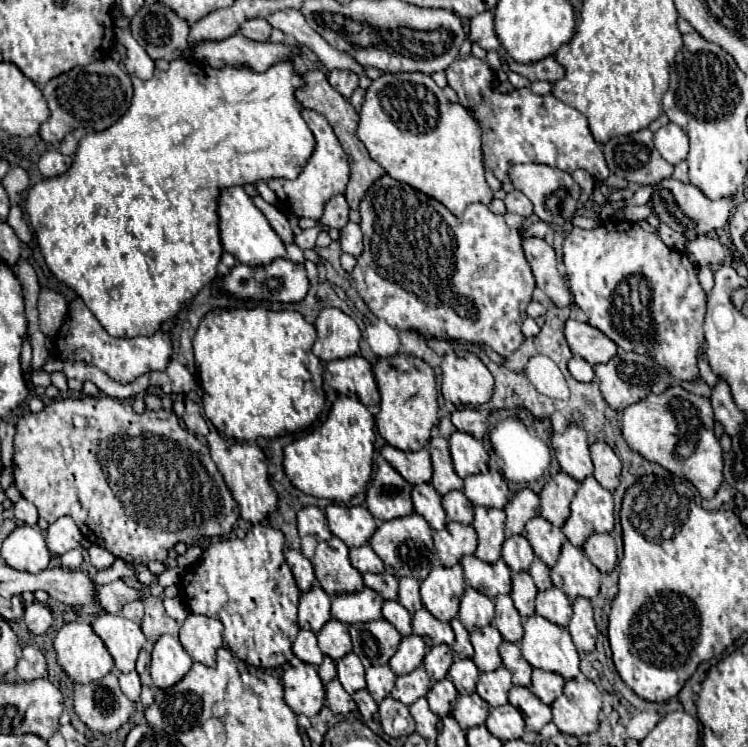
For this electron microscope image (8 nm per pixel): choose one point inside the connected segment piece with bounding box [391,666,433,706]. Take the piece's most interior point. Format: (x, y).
(408, 688)

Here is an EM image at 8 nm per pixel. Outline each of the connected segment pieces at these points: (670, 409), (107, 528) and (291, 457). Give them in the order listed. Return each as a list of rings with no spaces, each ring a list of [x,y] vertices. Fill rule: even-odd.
[[[679,384],[671,386],[671,390],[665,390],[661,396],[649,394],[647,398],[621,410],[621,432],[623,432],[625,442],[635,452],[639,452],[645,460],[663,466],[671,474],[677,474],[679,478],[689,480],[701,492],[701,498],[713,498],[713,494],[721,486],[721,482],[723,482],[723,474],[721,474],[723,452],[721,452],[719,440],[713,434],[713,410],[711,410],[711,402],[707,398],[687,392]]]
[[[103,394],[103,398],[101,396],[99,398],[93,398],[93,396],[65,398],[65,400],[57,398],[57,400],[49,402],[41,412],[19,418],[17,434],[15,434],[13,474],[15,474],[15,484],[21,492],[21,496],[37,506],[37,512],[41,518],[45,518],[51,524],[61,516],[71,516],[75,520],[75,524],[79,526],[79,530],[83,532],[83,536],[91,544],[107,548],[109,552],[113,552],[117,558],[129,562],[131,566],[141,566],[141,564],[147,566],[151,560],[165,560],[169,548],[173,548],[177,542],[185,542],[187,546],[191,546],[193,542],[197,542],[203,536],[227,536],[233,530],[235,522],[239,520],[239,506],[233,500],[233,494],[223,480],[223,474],[219,474],[215,462],[211,460],[207,444],[199,442],[195,438],[195,434],[189,434],[185,428],[181,428],[175,412],[167,412],[161,408],[157,412],[145,410],[143,414],[135,414],[129,400],[115,400],[105,394]],[[75,416],[81,416],[81,426],[75,422]]]
[[[339,396],[325,420],[317,430],[305,434],[285,448],[285,474],[305,494],[315,498],[329,498],[335,502],[349,502],[365,490],[373,472],[375,452],[375,418],[357,400]]]

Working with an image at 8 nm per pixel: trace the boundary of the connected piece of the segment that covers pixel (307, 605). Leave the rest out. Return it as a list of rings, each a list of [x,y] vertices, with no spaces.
[[[315,584],[309,592],[301,594],[299,626],[303,630],[311,630],[317,634],[329,620],[331,620],[331,598],[319,584]]]

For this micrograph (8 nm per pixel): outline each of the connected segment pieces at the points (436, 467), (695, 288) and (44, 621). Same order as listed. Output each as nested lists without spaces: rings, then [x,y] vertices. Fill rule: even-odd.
[[[433,436],[429,442],[429,452],[431,452],[431,460],[433,460],[433,488],[445,496],[451,490],[461,490],[463,488],[463,480],[455,474],[453,466],[451,466],[451,454],[449,454],[449,446],[447,440],[443,436]]]
[[[607,220],[593,230],[573,228],[565,234],[563,262],[575,304],[587,314],[587,322],[611,338],[617,348],[651,356],[679,382],[695,382],[699,378],[699,348],[703,340],[705,292],[697,280],[693,262],[673,248],[667,248],[655,232],[645,232],[639,224],[627,220]],[[621,286],[621,296],[615,296]]]
[[[33,602],[25,608],[25,624],[29,632],[45,634],[45,630],[53,624],[53,616],[45,606],[41,606],[39,602]]]

